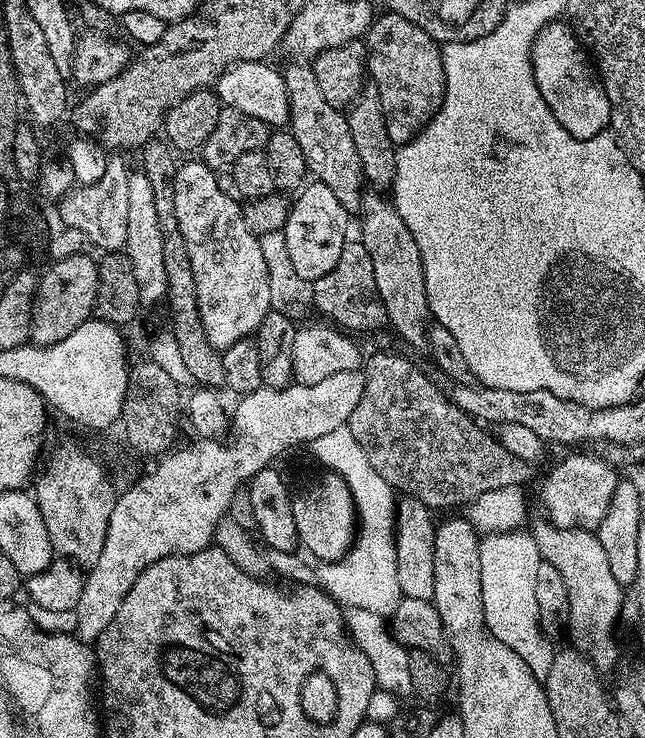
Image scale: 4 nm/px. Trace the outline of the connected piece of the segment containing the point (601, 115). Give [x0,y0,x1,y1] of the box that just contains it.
[532,23,611,140]

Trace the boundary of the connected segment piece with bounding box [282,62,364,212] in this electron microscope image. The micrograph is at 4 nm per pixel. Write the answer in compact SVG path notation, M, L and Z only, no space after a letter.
M302 62L289 63L282 75L286 82L291 114L289 127L306 157L309 173L321 184L330 188L342 203L344 209L354 212L363 203L364 179L361 170L361 158L355 149L354 138L351 137L347 115L323 97L319 89L318 78L309 65Z

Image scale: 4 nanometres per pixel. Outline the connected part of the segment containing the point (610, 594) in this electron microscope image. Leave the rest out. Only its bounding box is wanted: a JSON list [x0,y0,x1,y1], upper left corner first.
[530,518,625,674]

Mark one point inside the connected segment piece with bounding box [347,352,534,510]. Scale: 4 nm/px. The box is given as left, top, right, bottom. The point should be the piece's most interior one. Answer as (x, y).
(423, 444)

